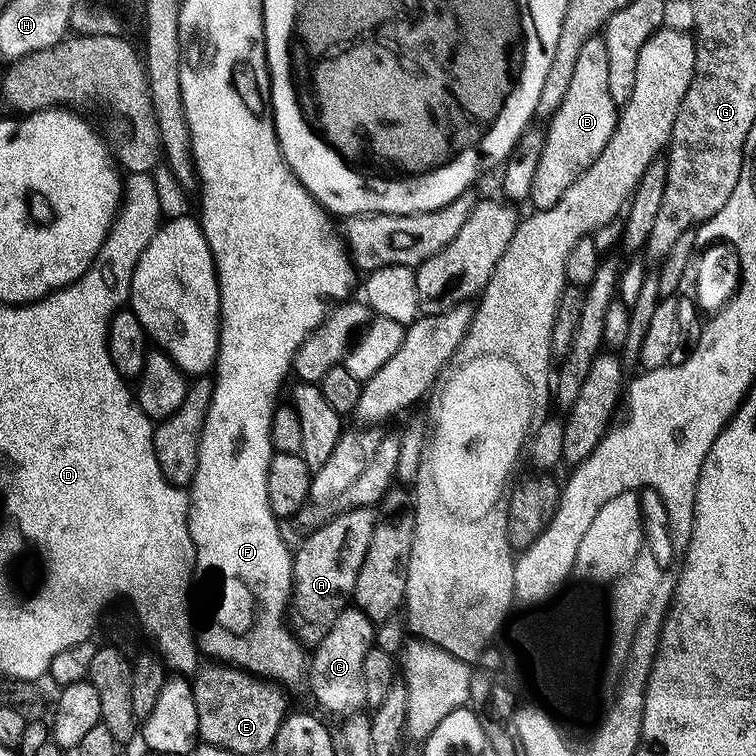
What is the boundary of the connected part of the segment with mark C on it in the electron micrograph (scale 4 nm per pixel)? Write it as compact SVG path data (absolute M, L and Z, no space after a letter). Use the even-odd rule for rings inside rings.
M358 607L344 608L334 621L334 626L330 626L330 634L315 645L313 652L316 653L308 668L308 688L326 711L333 712L338 718L345 718L365 707L362 662L366 662L366 654L373 647L374 621Z

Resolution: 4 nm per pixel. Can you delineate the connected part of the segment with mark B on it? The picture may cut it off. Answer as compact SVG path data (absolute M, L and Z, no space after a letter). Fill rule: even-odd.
M603 35L590 37L582 45L577 60L574 61L574 74L566 89L562 106L547 121L544 145L538 158L538 168L534 170L534 184L530 186L530 204L533 209L549 208L566 194L566 190L579 176L606 150L610 134L614 134L618 105L610 98L606 42Z

